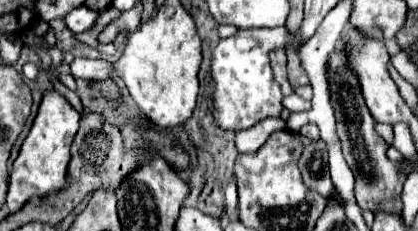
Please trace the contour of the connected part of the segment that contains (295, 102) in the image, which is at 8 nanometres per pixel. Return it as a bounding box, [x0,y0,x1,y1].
[283,95,311,111]

